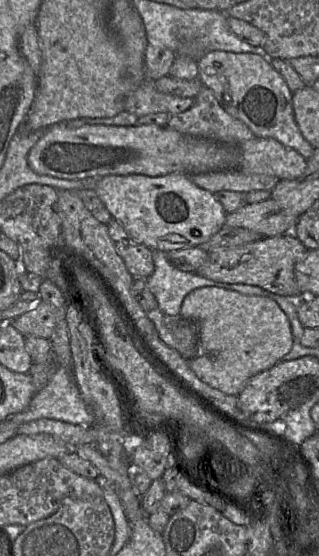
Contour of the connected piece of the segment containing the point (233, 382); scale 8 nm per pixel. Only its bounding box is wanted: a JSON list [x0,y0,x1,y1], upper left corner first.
[179,287,295,396]

